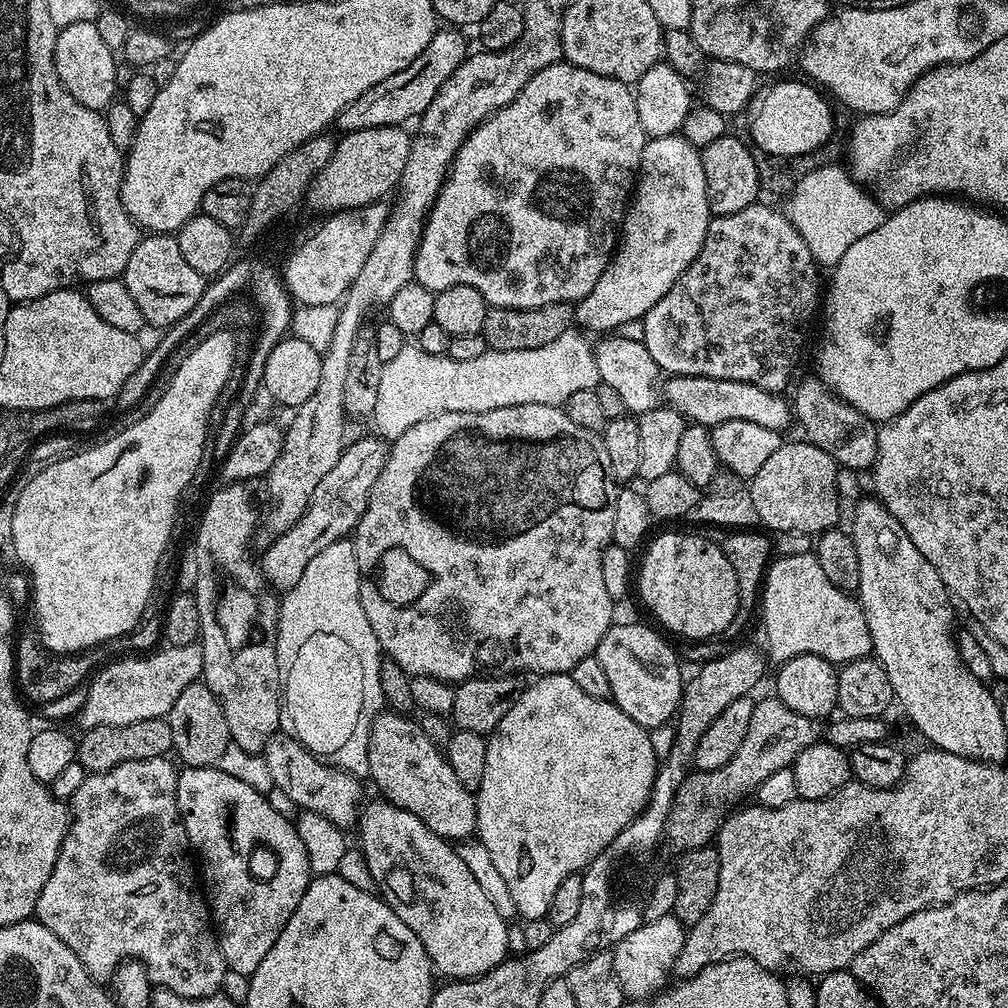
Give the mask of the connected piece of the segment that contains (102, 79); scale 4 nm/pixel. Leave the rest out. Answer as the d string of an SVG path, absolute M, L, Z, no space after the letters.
M74 22L74 26L59 29L54 46L54 66L62 86L82 106L97 110L107 109L117 99L116 87L117 57L114 49L106 46L106 41L98 35L98 26L94 22Z

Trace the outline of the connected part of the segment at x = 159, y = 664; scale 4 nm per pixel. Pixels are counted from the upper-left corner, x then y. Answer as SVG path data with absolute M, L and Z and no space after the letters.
M199 643L187 644L181 648L164 646L161 652L155 652L137 655L140 656L137 660L120 658L117 664L105 663L95 673L94 679L87 685L88 701L80 712L81 729L87 730L103 724L126 726L130 722L146 718L167 717L174 702L178 702L178 694L182 694L186 686L197 683L203 677L204 651L200 649Z

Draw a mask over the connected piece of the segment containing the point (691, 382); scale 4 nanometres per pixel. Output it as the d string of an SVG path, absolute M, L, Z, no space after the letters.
M669 375L662 384L662 396L693 424L711 426L722 422L754 422L778 433L794 420L791 403L781 393L767 392L750 382L734 382L701 376Z

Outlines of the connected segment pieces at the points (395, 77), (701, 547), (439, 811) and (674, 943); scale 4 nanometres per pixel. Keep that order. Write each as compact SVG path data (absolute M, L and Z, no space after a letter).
M438 30L434 34L434 38L430 38L430 46L426 46L426 50L422 50L422 54L418 54L418 58L414 58L414 62L410 62L410 66L406 66L406 70L398 70L398 74L390 74L390 78L382 78L382 82L378 82L378 86L370 86L370 90L366 90L366 94L354 98L354 102L347 104L336 115L335 127L340 127L339 131L346 133L370 130L371 128L395 128L407 125L407 120L415 121L424 113L426 106L430 106L430 102L434 102L434 98L440 87L446 82L446 78L450 78L450 74L454 74L454 70L458 70L460 63L470 54L470 47L468 48L468 44L460 32L463 31Z
M664 532L652 545L647 545L648 553L644 561L638 564L638 580L640 576L640 596L644 604L669 628L688 640L704 640L707 636L727 633L734 621L740 605L738 594L738 578L734 574L734 566L726 558L723 547L704 536L691 536L688 532Z
M382 710L374 718L368 739L368 770L381 797L394 806L414 814L431 832L443 836L449 842L464 842L476 830L476 798L473 789L458 782L458 774L448 765L445 755L426 738L419 723L411 715L400 715L391 710Z
M670 915L644 922L617 942L610 952L612 969L628 1000L647 1001L647 996L655 997L665 987L664 981L673 975L672 967L682 950L685 935L685 925Z

